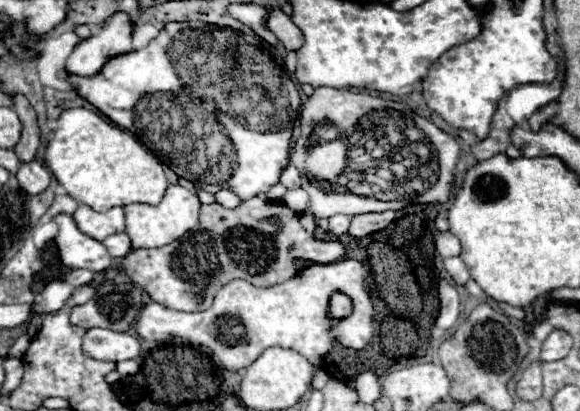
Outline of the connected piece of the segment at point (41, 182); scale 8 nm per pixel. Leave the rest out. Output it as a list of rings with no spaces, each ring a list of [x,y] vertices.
[[[36,159],[30,163],[22,163],[16,173],[16,179],[18,179],[22,191],[26,191],[30,195],[42,193],[50,185],[50,177],[52,177],[50,171]]]

